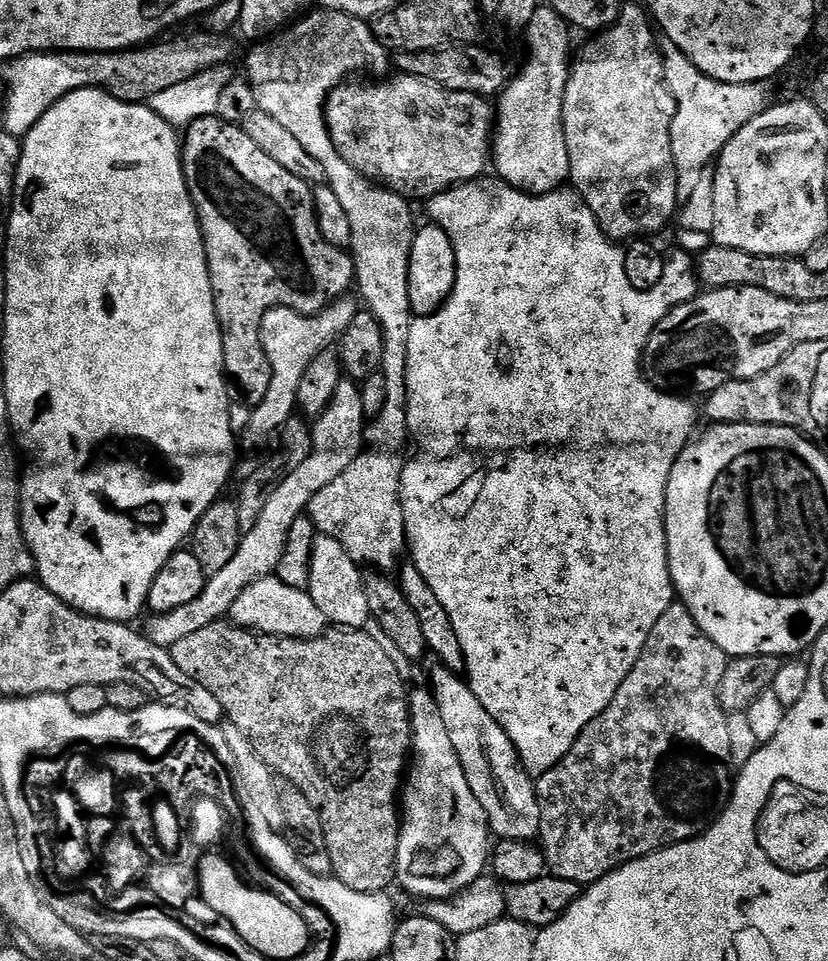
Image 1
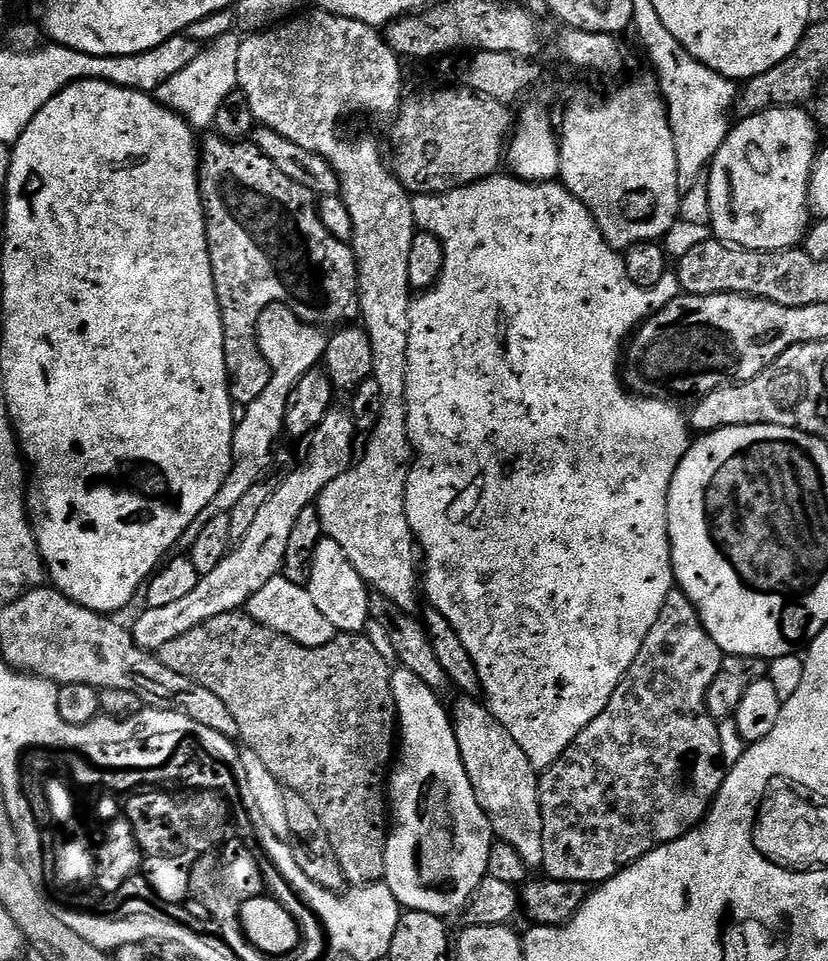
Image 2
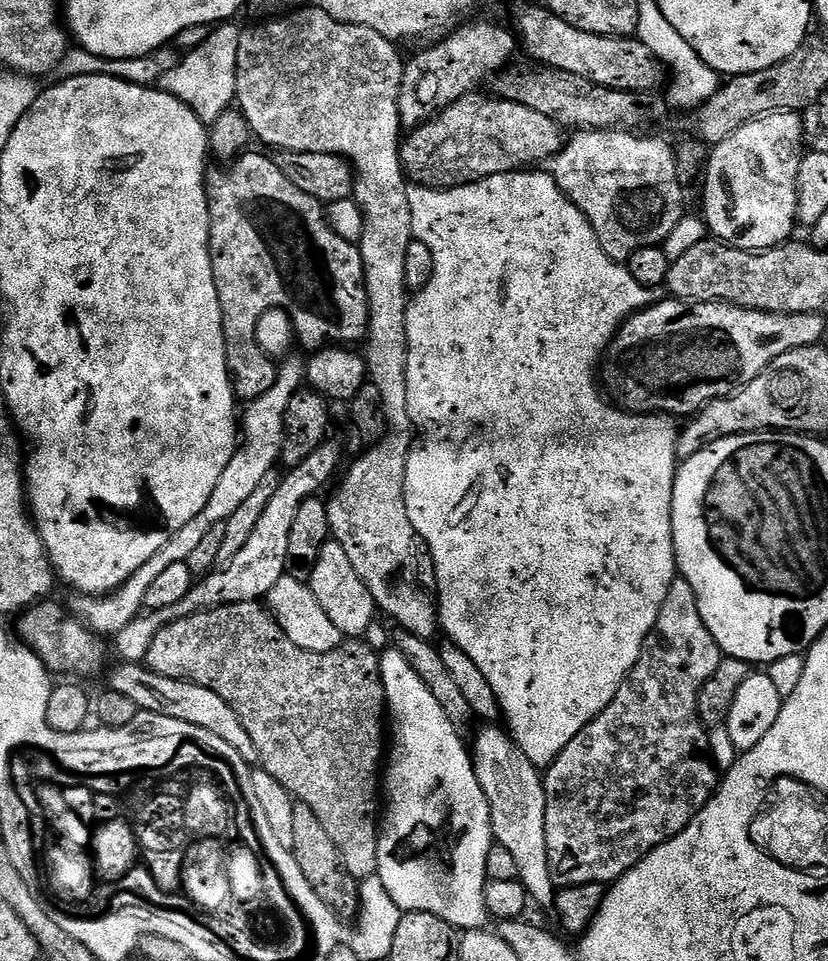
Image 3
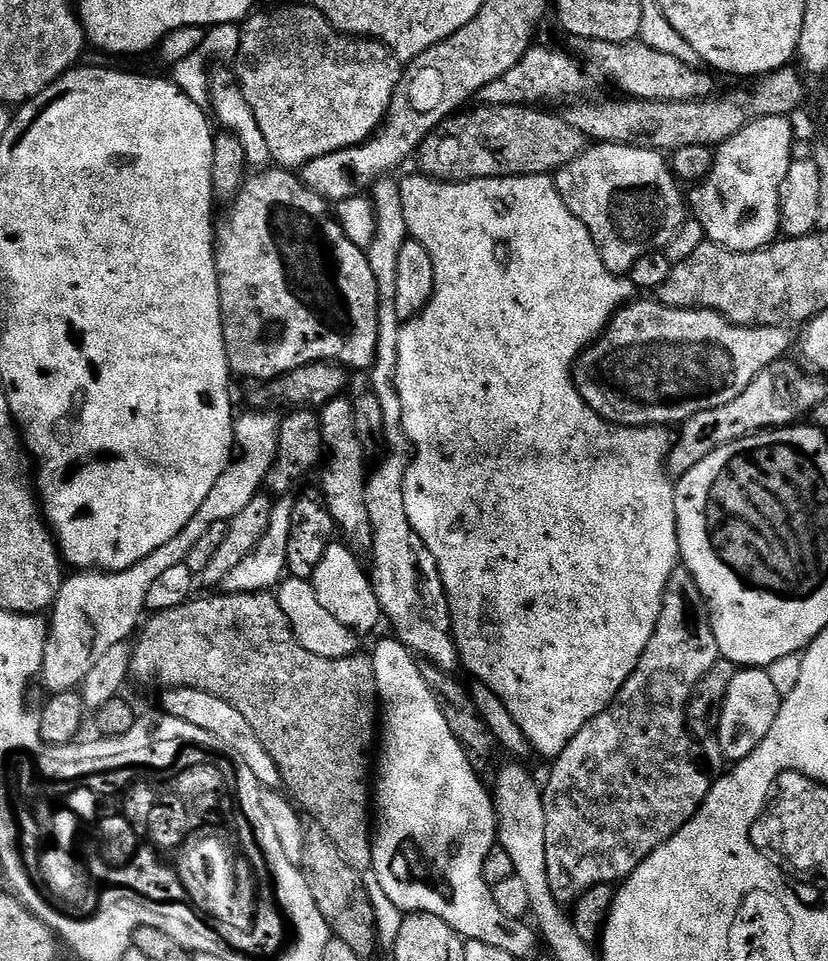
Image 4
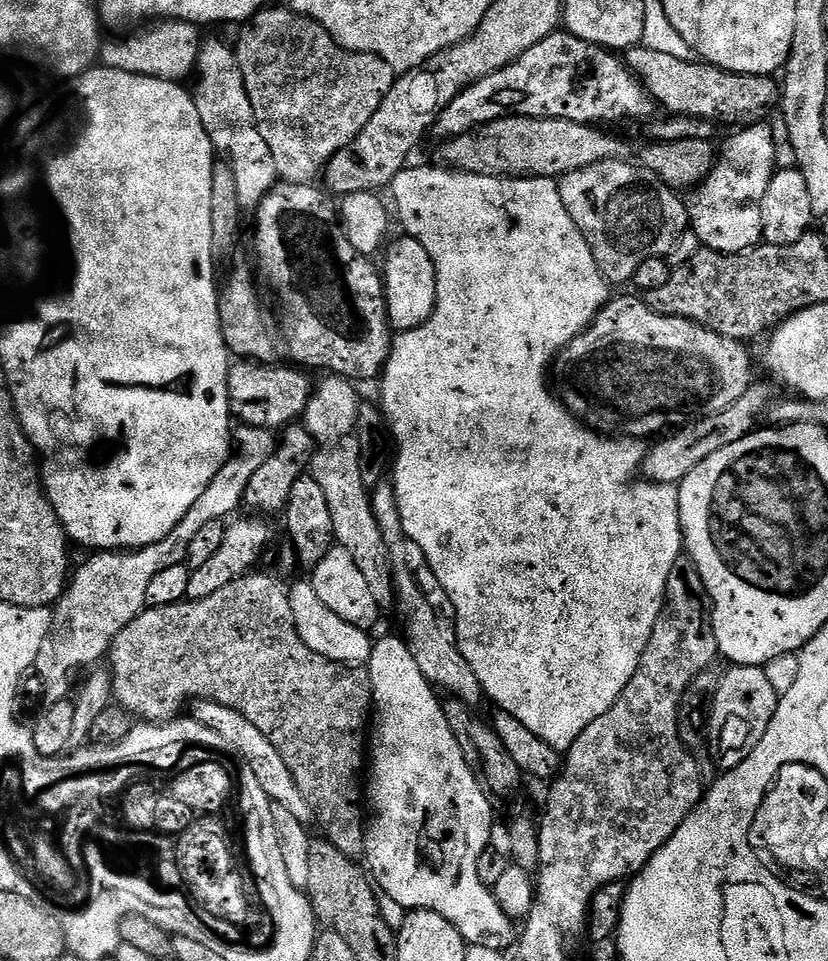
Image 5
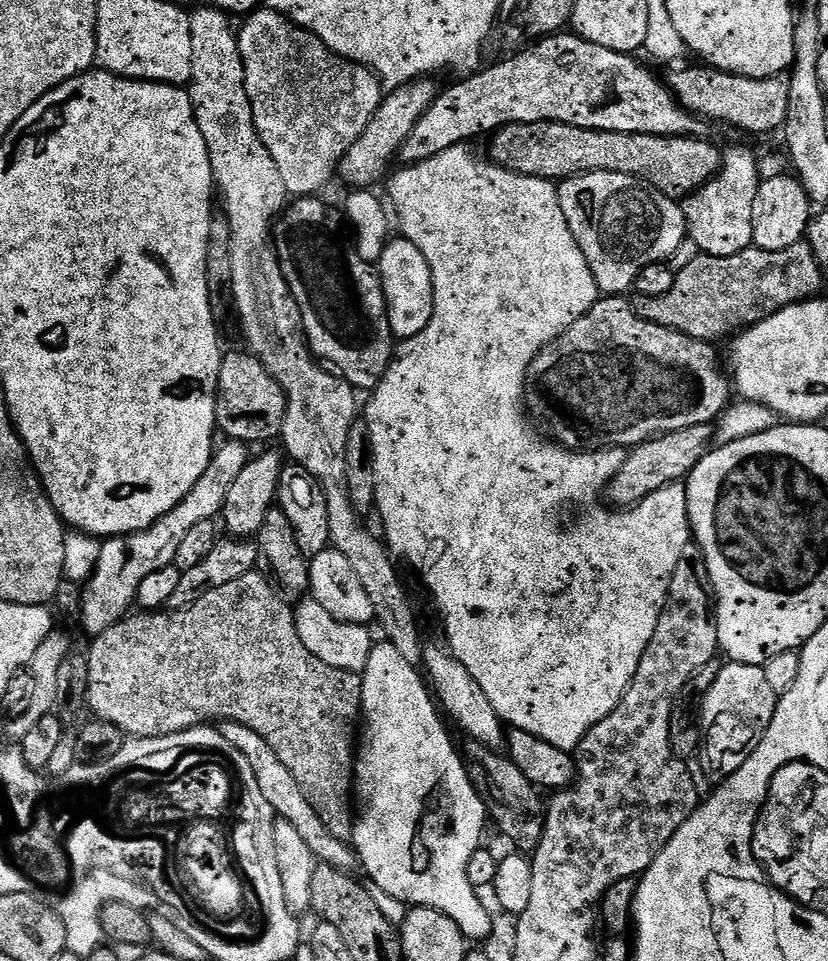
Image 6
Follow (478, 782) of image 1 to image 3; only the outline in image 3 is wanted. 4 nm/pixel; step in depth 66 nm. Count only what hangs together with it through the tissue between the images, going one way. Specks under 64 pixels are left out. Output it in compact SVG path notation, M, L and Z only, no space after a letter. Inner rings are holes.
M484 726L476 736L476 741L471 741L470 755L472 765L476 771L478 782L482 786L482 794L486 794L486 802L490 806L492 819L492 835L495 843L506 846L506 851L514 857L518 866L518 880L520 885L528 892L528 899L533 905L540 908L551 909L556 902L557 886L552 881L550 862L546 854L546 790L541 769L536 768L530 758L526 758L524 751L519 748L516 741L503 727Z

